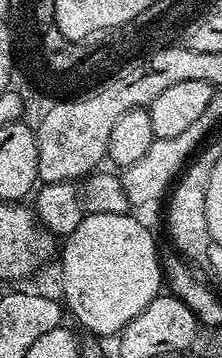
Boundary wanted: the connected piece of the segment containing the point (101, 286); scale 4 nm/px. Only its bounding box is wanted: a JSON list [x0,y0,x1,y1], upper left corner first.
[61,212,164,338]

